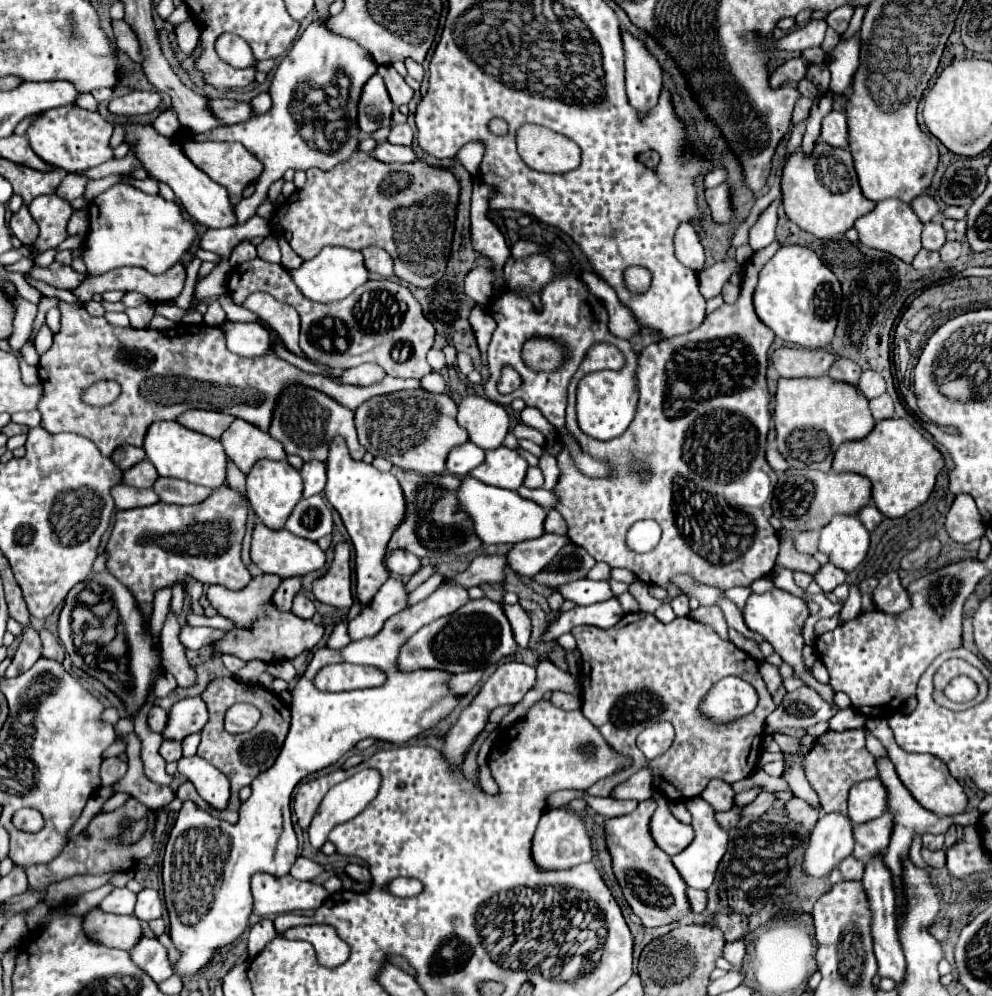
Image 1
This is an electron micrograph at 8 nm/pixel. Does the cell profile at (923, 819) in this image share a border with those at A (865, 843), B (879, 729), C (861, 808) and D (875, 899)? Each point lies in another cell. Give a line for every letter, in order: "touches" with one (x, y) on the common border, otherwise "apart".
A: touches (891, 829)
B: touches (915, 798)
C: touches (888, 791)
D: touches (890, 872)

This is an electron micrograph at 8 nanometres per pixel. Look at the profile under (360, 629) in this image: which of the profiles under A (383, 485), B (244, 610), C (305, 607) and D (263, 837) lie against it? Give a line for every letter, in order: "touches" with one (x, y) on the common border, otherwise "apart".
A: touches (376, 591)
B: apart
C: apart
D: touches (382, 627)

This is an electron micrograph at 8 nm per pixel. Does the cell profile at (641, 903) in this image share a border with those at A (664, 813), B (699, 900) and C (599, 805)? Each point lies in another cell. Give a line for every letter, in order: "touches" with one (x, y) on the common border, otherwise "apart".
A: touches (650, 830)
B: touches (689, 901)
C: touches (625, 814)

